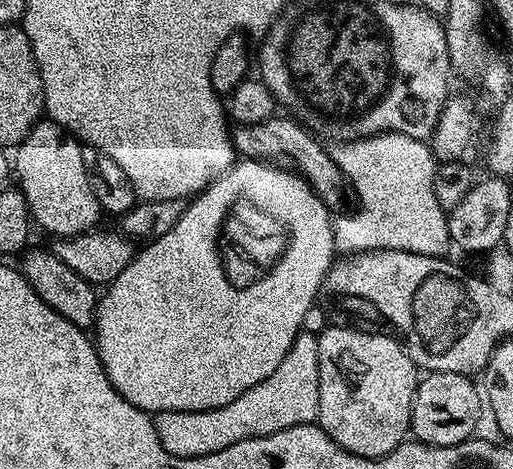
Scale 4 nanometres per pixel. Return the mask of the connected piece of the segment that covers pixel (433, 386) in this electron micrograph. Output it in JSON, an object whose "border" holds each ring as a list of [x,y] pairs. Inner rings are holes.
{"border":[[[428,372],[425,377],[416,386],[411,435],[421,444],[434,446],[454,446],[473,439],[472,431],[480,424],[480,408],[482,412],[482,392],[472,385],[473,377],[453,372]]]}

